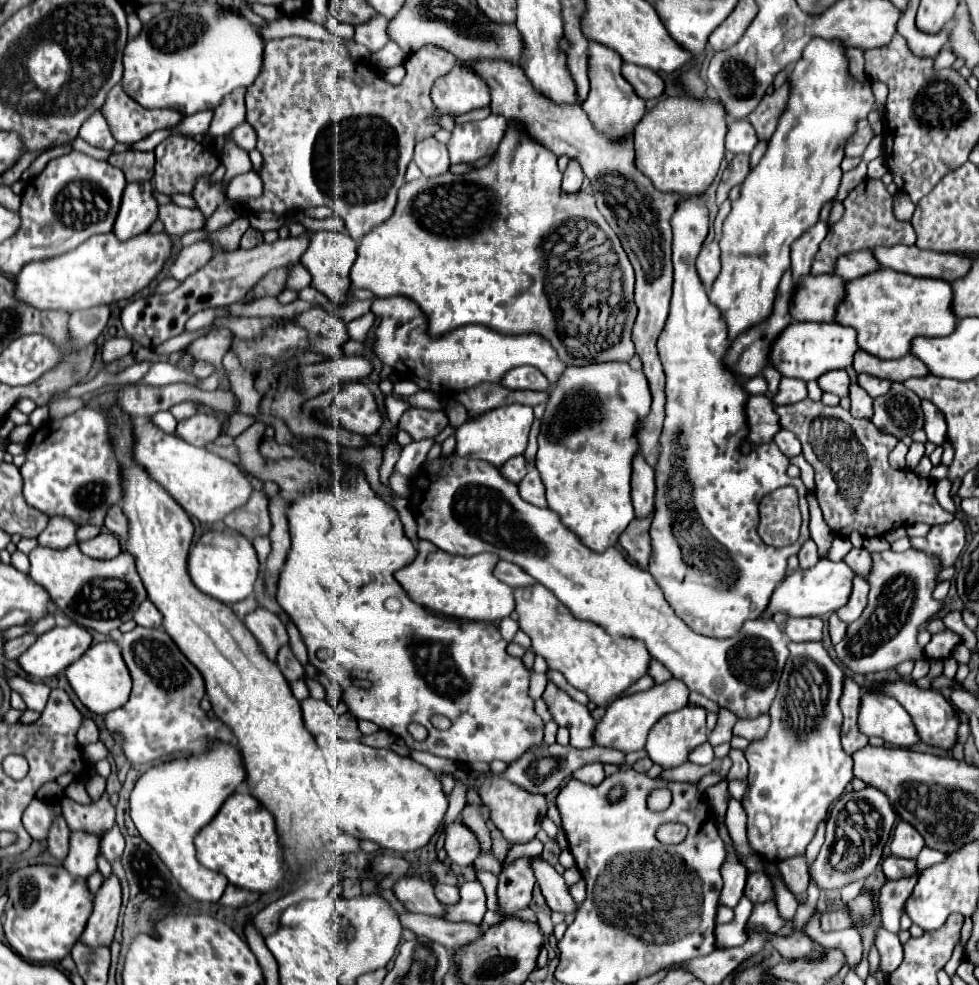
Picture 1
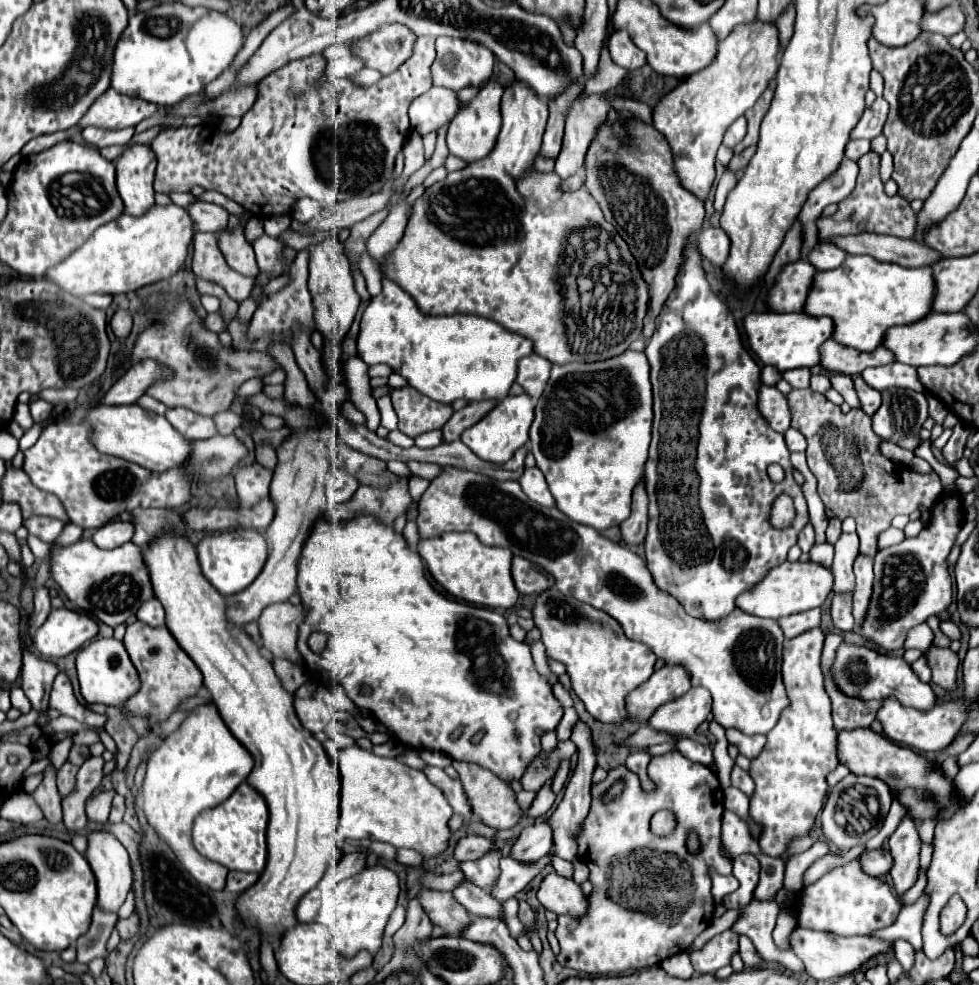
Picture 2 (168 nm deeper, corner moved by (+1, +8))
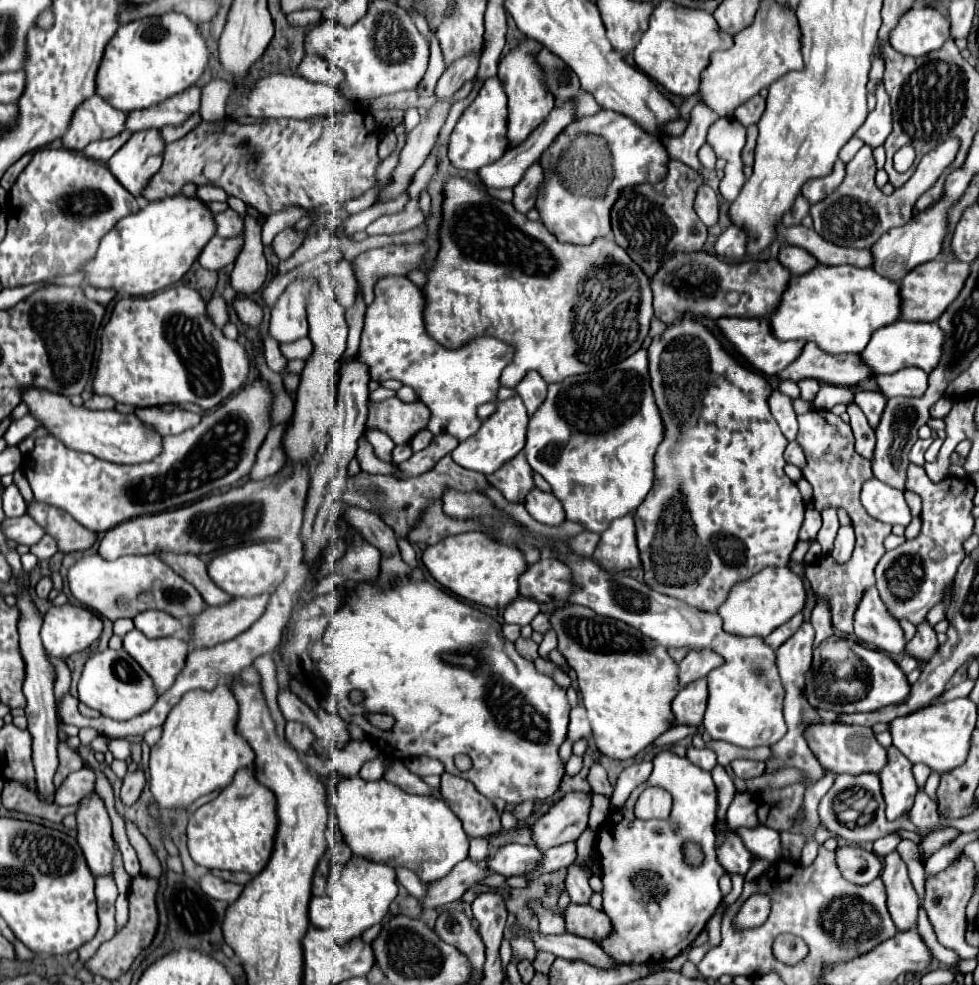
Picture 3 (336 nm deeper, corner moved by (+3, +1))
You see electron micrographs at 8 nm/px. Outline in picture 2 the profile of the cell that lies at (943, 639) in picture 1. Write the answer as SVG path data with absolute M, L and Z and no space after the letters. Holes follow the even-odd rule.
M923 623L923 625L915 627L915 631L911 631L911 635L907 635L905 647L907 647L907 649L909 649L909 647L915 647L915 649L921 649L921 651L925 653L925 651L933 645L933 639L935 639L933 631L929 629L927 623Z

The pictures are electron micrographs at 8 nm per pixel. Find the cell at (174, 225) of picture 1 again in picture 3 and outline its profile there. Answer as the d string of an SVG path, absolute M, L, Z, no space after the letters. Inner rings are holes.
M231 208L221 214L215 214L215 222L217 222L217 236L221 238L233 238L243 232L243 218Z

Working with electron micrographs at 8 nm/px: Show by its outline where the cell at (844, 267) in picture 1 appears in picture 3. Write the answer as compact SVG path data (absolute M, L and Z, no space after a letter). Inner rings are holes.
M785 246L779 250L777 260L795 276L795 274L805 274L811 270L811 266L817 264L817 260L809 254L805 254L801 248L795 246Z

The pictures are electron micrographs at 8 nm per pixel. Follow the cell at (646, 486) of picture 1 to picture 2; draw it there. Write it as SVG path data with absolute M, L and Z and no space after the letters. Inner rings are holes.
M639 481L633 489L633 503L631 503L631 515L627 521L621 523L623 541L627 545L643 543L647 533L647 491L645 481Z

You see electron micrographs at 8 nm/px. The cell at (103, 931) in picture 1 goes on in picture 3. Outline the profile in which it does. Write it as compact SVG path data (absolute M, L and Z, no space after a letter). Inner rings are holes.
M97 792L87 794L75 812L77 818L77 842L87 858L93 874L111 874L113 862L113 838L111 820L103 800Z

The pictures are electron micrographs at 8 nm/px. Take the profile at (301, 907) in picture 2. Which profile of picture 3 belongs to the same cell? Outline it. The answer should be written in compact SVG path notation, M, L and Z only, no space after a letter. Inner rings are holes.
M327 896L311 898L309 902L309 920L317 928L327 928L331 922L331 902Z

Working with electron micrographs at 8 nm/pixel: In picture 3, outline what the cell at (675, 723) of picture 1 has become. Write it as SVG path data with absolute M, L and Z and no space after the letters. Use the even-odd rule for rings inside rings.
M699 678L689 682L673 700L673 714L675 724L689 724L697 726L703 722L703 714L707 708L707 678Z

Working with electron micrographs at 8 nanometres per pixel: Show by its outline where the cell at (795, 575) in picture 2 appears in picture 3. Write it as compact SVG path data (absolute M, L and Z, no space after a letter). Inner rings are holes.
M765 568L751 578L737 582L727 600L719 606L719 616L723 618L723 630L735 636L759 636L765 638L777 626L785 624L793 614L801 612L805 604L803 580L791 572L791 568Z

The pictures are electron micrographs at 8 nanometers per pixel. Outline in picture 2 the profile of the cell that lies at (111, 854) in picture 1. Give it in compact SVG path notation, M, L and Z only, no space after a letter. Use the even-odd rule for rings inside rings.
M115 795L113 797L113 807L111 807L111 815L109 815L109 823L115 825L115 823L121 823L123 819L123 813L125 813L125 799L121 795Z

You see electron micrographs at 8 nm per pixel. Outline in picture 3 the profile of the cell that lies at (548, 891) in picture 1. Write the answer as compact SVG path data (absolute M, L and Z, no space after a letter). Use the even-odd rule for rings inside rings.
M569 904L569 908L565 910L565 922L567 922L567 932L589 940L601 940L613 932L609 916L591 906Z

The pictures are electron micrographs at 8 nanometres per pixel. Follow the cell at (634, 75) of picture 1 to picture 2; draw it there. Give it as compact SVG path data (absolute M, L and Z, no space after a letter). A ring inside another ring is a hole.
M615 31L609 39L609 53L615 65L633 71L633 69L641 69L643 65L647 65L647 57L643 51L639 51L629 35L625 31Z

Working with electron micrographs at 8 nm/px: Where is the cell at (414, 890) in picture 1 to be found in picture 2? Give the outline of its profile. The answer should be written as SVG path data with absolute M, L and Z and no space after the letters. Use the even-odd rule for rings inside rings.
M421 889L415 897L429 919L439 925L445 935L459 935L459 927L467 923L467 909L459 905L451 893Z

